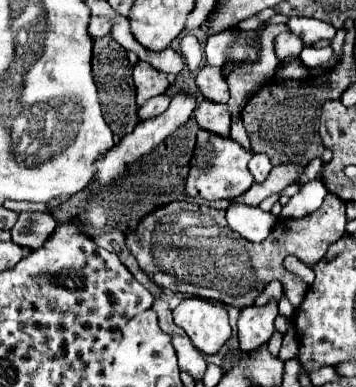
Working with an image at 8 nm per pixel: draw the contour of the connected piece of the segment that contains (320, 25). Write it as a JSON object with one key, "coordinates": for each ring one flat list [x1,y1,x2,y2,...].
{"coordinates":[[289,18,287,24,289,24,291,32,301,36,305,46,313,46,321,38,331,40,335,36,335,28,331,24,315,20,315,18]]}

